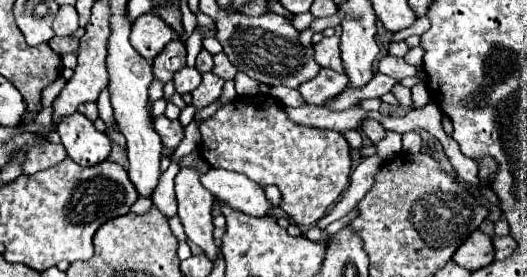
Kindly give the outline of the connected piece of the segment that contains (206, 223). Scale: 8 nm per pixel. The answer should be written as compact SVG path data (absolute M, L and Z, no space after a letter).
M183 166L175 176L175 196L179 202L179 218L185 234L191 242L201 246L209 260L217 258L217 246L213 242L213 194L205 190L199 182L199 172L195 166Z

